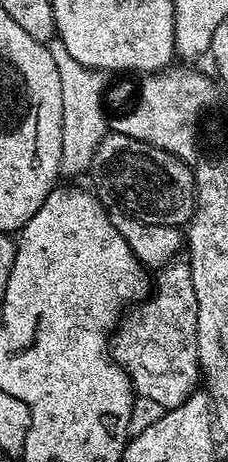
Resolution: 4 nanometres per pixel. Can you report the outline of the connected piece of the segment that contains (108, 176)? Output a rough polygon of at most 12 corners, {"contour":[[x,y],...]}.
{"contour":[[117,131],[94,153],[91,186],[141,223],[183,228],[193,168]]}

